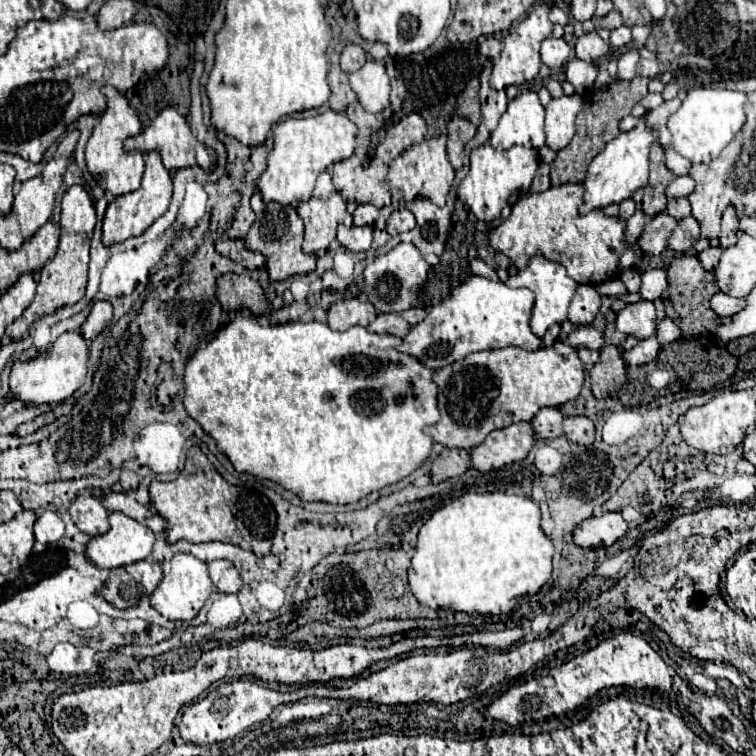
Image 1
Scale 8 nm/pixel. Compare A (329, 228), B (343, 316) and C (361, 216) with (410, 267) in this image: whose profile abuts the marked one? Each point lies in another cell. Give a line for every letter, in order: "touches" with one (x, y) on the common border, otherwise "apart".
A: apart
B: touches (371, 303)
C: apart

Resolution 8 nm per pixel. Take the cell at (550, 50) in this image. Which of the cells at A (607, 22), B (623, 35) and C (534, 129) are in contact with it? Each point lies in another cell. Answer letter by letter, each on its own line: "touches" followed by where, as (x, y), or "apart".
A: apart
B: apart
C: apart

